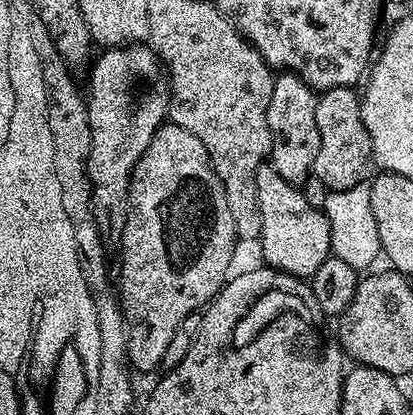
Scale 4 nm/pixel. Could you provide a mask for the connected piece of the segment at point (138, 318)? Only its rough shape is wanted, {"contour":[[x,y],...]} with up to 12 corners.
{"contour":[[200,137],[130,177],[120,306],[135,372],[226,286],[236,236]]}

